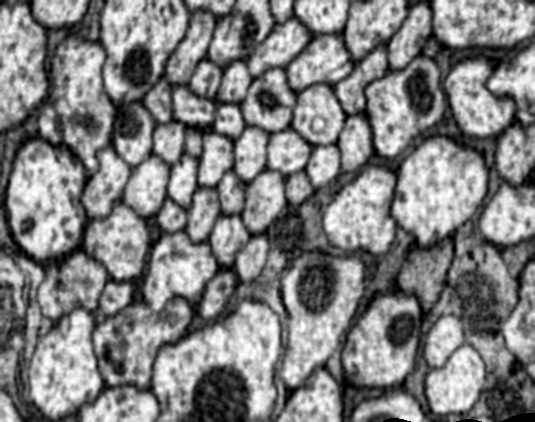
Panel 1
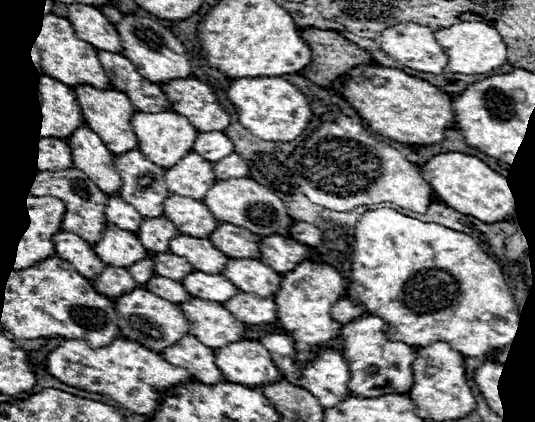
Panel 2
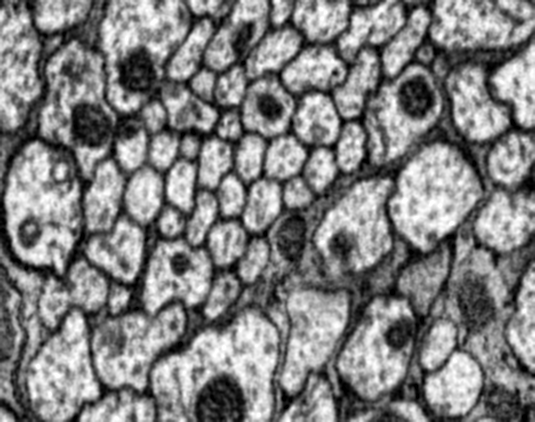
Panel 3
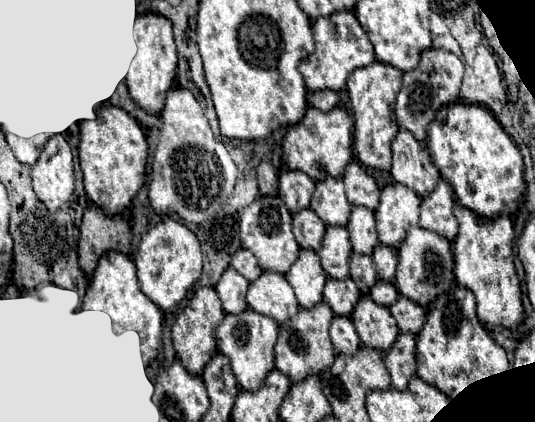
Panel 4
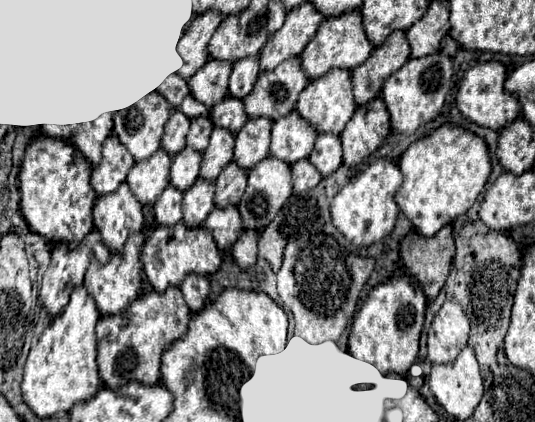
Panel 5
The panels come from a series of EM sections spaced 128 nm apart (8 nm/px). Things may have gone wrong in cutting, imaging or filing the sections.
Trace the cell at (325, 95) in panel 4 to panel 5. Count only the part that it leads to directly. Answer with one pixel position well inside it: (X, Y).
(195, 289)

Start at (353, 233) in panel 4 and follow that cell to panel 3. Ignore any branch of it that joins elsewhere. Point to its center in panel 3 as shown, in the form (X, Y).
(181, 179)

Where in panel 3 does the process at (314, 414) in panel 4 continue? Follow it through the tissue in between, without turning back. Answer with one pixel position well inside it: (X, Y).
(282, 45)

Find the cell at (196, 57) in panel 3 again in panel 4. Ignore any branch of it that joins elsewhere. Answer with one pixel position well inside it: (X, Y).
(400, 363)

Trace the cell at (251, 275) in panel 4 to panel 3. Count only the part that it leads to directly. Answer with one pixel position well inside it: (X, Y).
(298, 195)

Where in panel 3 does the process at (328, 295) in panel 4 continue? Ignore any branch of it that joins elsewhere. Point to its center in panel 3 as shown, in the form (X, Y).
(229, 128)

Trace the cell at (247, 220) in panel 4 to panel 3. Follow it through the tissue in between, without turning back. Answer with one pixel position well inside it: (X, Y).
(265, 196)

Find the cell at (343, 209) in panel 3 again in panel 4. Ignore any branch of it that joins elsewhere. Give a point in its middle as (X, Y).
(168, 260)

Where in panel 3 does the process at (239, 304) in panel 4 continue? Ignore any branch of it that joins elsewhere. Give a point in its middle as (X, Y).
(321, 170)

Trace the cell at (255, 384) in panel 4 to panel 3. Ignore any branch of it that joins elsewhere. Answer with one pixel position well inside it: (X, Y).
(317, 123)

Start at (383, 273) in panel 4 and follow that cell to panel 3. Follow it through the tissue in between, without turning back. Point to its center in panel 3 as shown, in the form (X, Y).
(164, 150)

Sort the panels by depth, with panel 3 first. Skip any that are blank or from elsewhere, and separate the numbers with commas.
3, 1, 5, 2, 4

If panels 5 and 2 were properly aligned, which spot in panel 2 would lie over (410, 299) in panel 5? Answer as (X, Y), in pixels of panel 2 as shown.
(376, 82)

